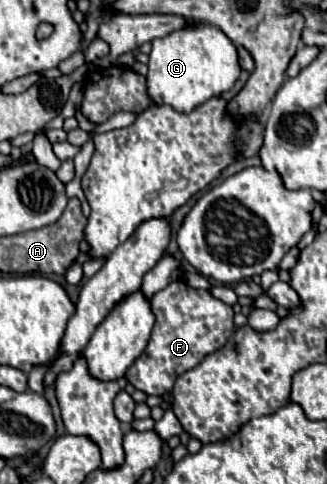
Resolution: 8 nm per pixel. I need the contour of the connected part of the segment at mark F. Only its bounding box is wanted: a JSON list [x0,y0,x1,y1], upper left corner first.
[126,281,234,395]

